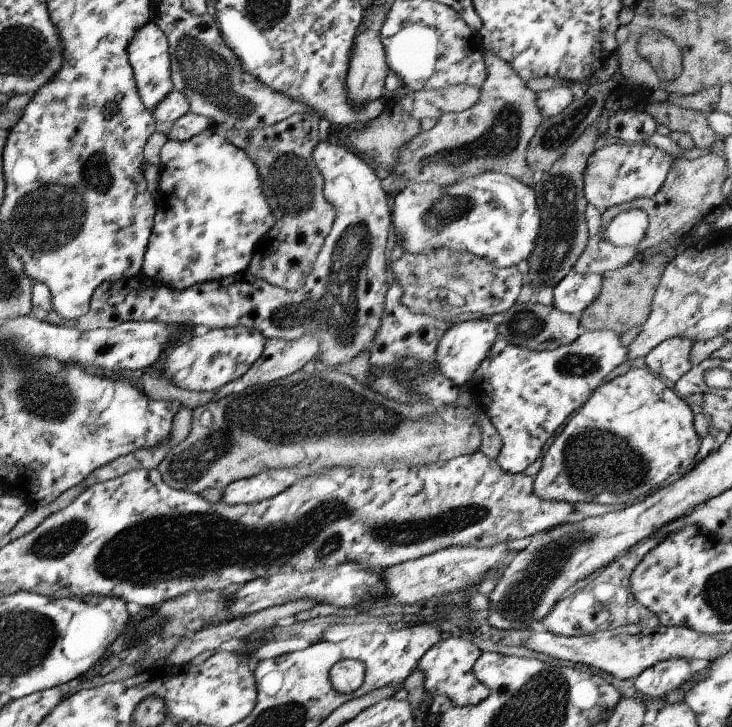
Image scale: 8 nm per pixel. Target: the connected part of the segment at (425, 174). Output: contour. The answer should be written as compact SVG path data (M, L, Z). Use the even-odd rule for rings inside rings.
M484 49L483 53L487 65L487 78L480 89L480 100L467 112L442 114L434 128L414 136L408 144L400 148L397 172L406 174L410 182L455 184L484 172L504 172L532 187L534 172L527 164L526 152L538 126L543 124L544 120L548 120L548 116L542 116L535 104L538 92L528 88L526 82L516 74L506 60L496 56L492 50Z

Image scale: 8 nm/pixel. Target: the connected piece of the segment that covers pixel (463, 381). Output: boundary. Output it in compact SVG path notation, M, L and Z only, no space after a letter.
M466 320L460 324L451 325L441 336L436 350L436 363L445 378L448 378L456 387L463 387L472 379L474 372L484 362L488 352L499 339L498 330L489 320Z

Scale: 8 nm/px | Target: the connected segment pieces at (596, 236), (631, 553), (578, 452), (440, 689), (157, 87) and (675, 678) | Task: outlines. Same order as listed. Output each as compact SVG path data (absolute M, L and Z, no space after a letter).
M587 204L585 218L588 228L588 243L582 255L576 260L573 267L576 272L596 272L604 275L604 272L617 270L626 266L639 253L637 246L615 246L608 243L600 234L602 226L602 212Z
M678 518L668 522L672 528L664 536L652 536L638 544L638 548L630 548L627 552L620 552L612 562L606 564L604 570L596 574L596 578L590 578L582 590L574 592L571 596L563 597L556 602L556 606L542 618L543 628L549 632L566 637L585 636L586 634L595 634L604 630L616 629L620 626L632 624L646 624L654 614L638 603L638 600L632 594L630 578L636 566L644 559L644 556L660 544L666 536L679 532L684 528L685 519Z
M643 365L631 368L624 376L617 376L592 392L576 416L568 420L542 458L540 472L533 479L533 493L538 498L574 505L592 501L622 501L624 504L637 501L640 496L658 489L669 476L686 475L688 468L704 453L706 446L693 428L695 409L679 397L671 385L650 374Z
M467 635L439 641L420 658L418 664L418 670L428 676L424 680L425 692L428 692L433 697L439 695L448 696L452 704L458 707L473 706L478 702L482 702L488 696L489 690L479 684L473 674L474 664L480 654L479 647L474 642L471 642Z
M150 20L148 24L144 24L144 28L140 28L136 32L136 36L132 36L131 46L128 48L128 57L135 72L139 96L146 108L154 113L158 105L175 89L171 78L172 62L167 34L158 28L154 21Z
M670 658L646 668L636 678L634 688L648 698L662 699L668 692L682 688L694 676L692 666L684 658Z

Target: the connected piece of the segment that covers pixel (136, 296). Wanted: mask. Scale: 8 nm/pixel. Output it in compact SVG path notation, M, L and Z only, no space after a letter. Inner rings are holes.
M333 138L320 142L312 154L324 178L323 196L336 212L332 229L303 288L288 291L244 270L221 280L173 290L147 277L102 282L93 292L89 310L78 320L66 320L52 308L46 284L33 284L30 316L54 326L76 327L81 332L112 329L127 321L164 322L181 327L206 325L210 329L244 326L256 328L268 339L298 340L312 334L320 340L318 360L325 369L343 369L358 354L372 350L382 316L388 285L386 244L391 209L381 180L370 165Z

